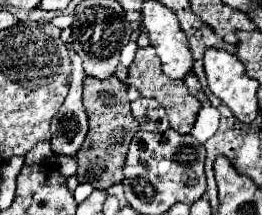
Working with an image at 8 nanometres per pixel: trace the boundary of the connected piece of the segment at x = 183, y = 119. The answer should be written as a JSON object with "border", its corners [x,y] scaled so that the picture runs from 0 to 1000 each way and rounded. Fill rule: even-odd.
{"border":[[[576,209],[553,219],[553,228],[538,228],[538,219],[523,228],[515,284],[492,302],[492,377],[485,386],[492,386],[492,405],[515,405],[546,451],[584,451],[630,498],[653,600],[668,600],[691,628],[714,628],[737,600],[752,526],[767,507],[767,479],[760,479],[752,451],[737,451],[714,423],[714,395],[698,377],[660,377],[622,340],[615,284],[607,284],[607,265],[599,265],[599,247],[592,247],[592,228]]]}

